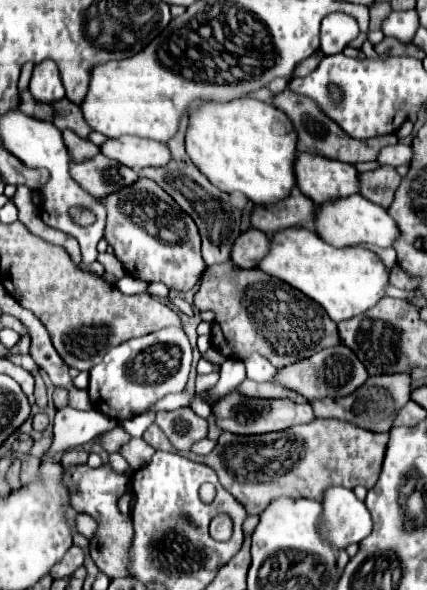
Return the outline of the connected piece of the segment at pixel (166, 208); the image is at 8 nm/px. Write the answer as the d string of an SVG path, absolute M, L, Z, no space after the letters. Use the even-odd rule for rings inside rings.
M136 179L132 185L122 187L120 191L114 191L106 197L100 199L100 203L106 207L106 227L104 227L104 239L108 241L108 245L114 249L114 253L118 255L118 259L124 263L126 271L136 277L136 279L144 279L148 283L164 283L168 289L176 289L186 293L188 289L192 289L198 279L202 277L206 265L202 261L200 255L200 235L198 229L192 221L190 215L186 215L178 203L174 203L174 199L170 199L170 195L166 195L166 191L162 187L158 187L154 181L150 179Z

